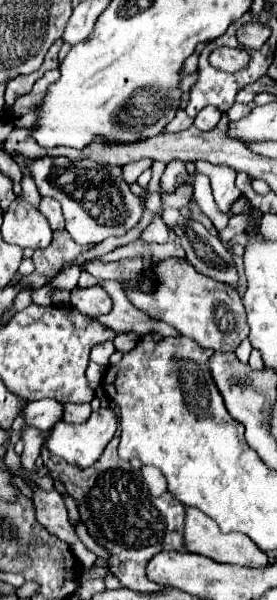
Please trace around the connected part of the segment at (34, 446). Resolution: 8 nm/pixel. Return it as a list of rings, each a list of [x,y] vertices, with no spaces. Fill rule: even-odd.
[[[25,428],[25,430],[23,430],[23,438],[21,438],[21,440],[25,442],[25,452],[21,454],[23,468],[25,468],[27,472],[41,474],[42,471],[37,469],[37,466],[35,466],[35,460],[37,460],[37,456],[39,456],[39,452],[41,452],[41,444],[43,444],[41,434],[37,434],[37,430],[35,430],[35,428]]]

